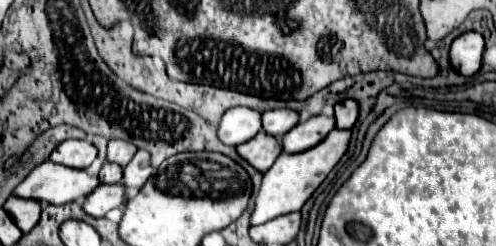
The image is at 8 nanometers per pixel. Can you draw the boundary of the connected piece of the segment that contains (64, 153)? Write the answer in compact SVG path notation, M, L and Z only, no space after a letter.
M65 140L49 156L49 160L53 160L55 164L63 164L69 168L89 168L95 158L97 148L85 140Z

